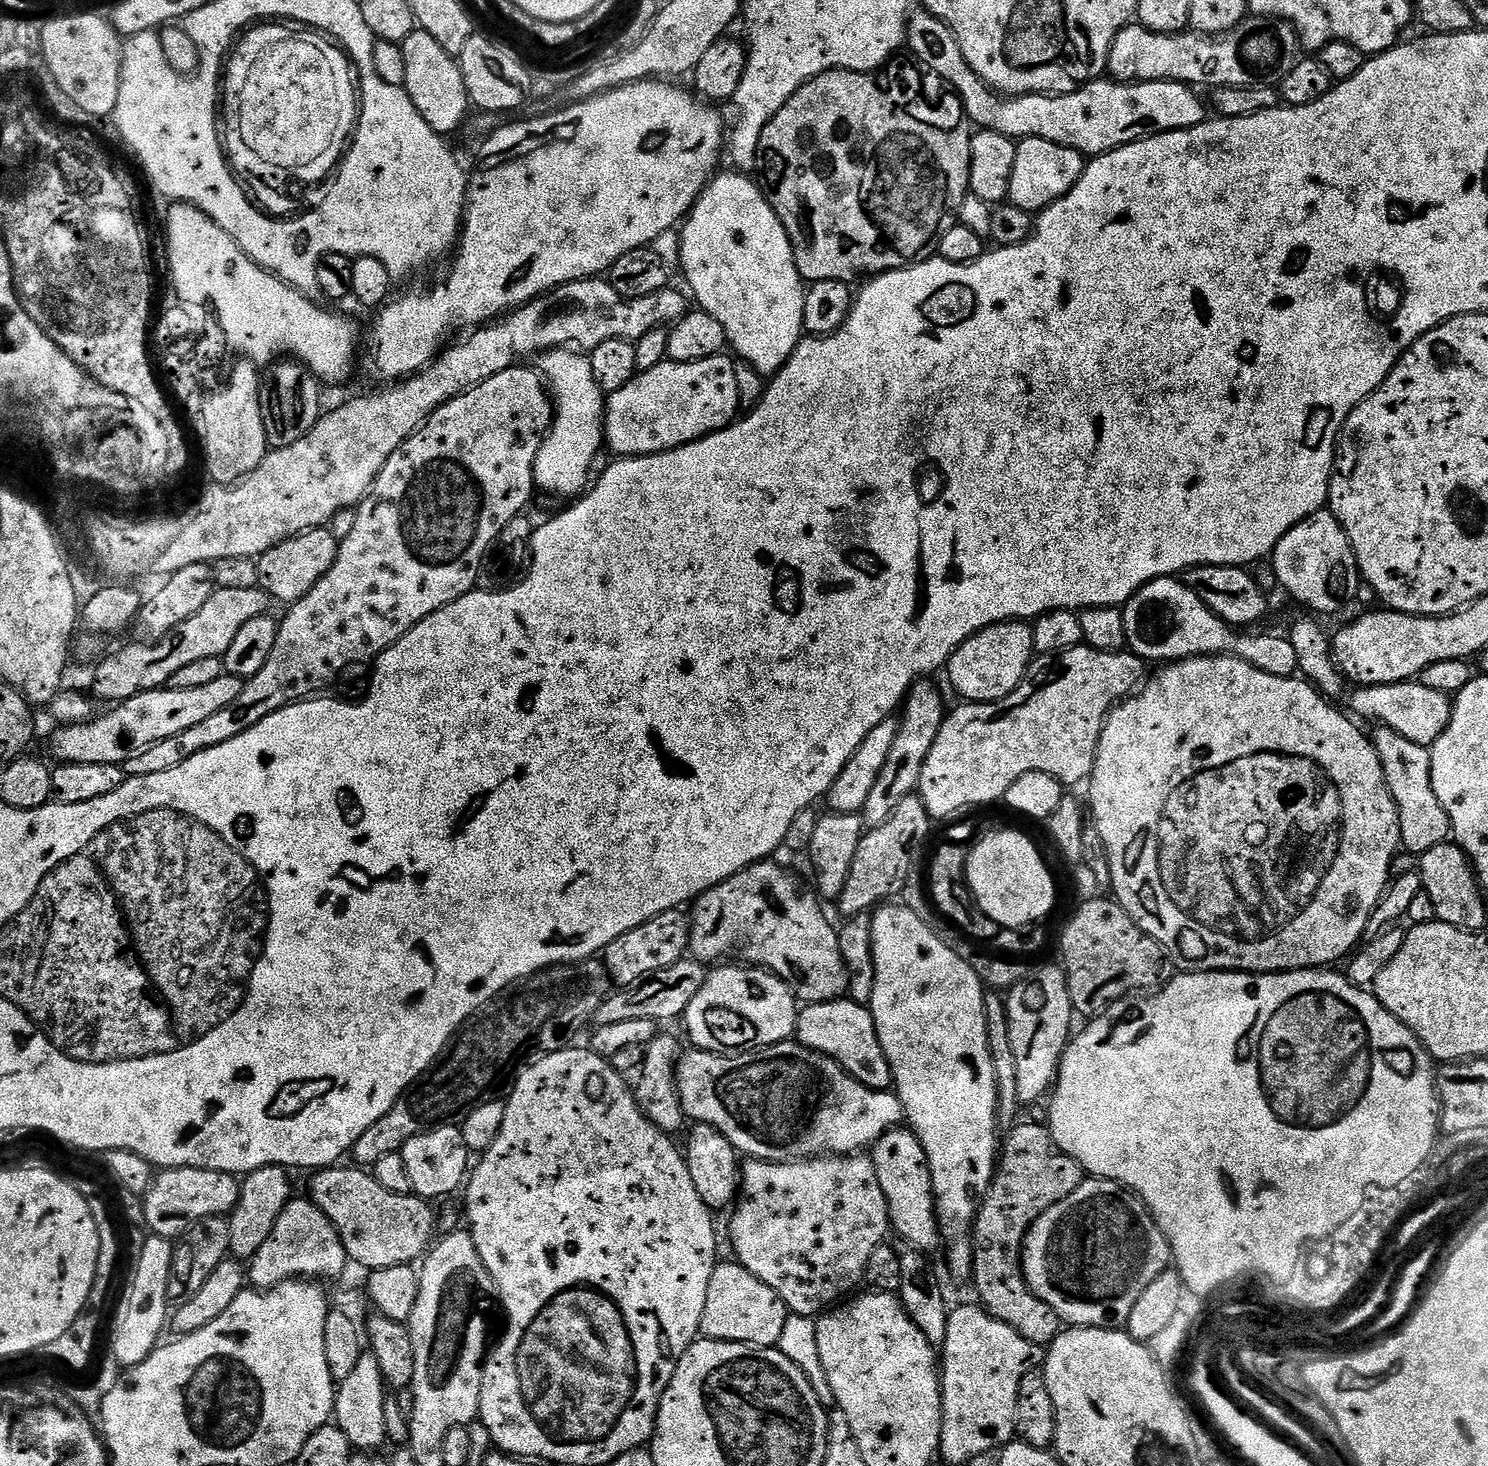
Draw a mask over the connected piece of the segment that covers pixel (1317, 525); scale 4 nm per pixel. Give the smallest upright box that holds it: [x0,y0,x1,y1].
[1270,510,1362,613]

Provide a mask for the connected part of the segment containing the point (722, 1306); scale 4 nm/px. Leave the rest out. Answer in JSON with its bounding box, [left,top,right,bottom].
[700,1262,790,1348]

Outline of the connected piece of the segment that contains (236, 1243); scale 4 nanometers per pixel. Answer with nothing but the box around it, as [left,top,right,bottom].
[227,1166,293,1262]

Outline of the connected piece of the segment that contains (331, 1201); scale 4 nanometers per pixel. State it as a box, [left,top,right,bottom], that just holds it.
[307,1166,438,1270]

